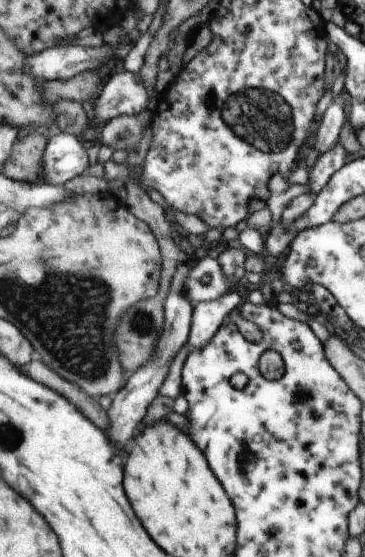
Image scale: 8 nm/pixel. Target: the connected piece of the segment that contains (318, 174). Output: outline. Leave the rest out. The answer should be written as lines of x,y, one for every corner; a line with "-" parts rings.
337,141
333,149
319,155
308,173
309,181
303,181
307,185
309,184
309,192
317,194
319,190
323,189
328,183
328,179
341,166
345,165
345,157
347,154
343,146

